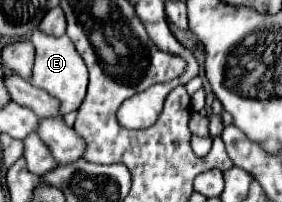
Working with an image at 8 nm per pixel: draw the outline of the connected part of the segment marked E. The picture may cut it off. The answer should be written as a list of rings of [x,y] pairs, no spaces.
[[[34,31],[32,43],[36,47],[36,61],[34,61],[30,83],[38,85],[40,89],[48,91],[52,97],[56,97],[60,101],[60,115],[66,115],[66,113],[78,109],[86,95],[88,69],[86,69],[82,57],[78,55],[78,51],[74,49],[74,43],[70,41],[70,37],[66,37],[66,35],[54,37],[54,35],[48,35],[42,31]]]

